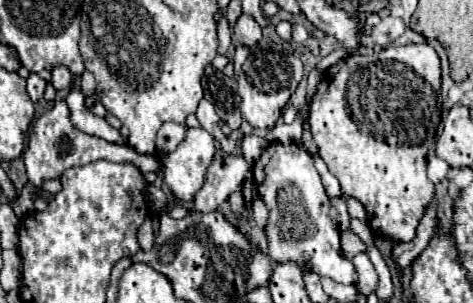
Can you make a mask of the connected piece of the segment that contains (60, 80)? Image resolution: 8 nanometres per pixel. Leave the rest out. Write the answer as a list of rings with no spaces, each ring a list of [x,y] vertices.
[[[63,65],[53,67],[53,69],[51,69],[51,75],[53,75],[51,83],[53,83],[55,89],[67,89],[67,87],[73,83],[73,75],[71,75],[71,71],[69,71],[67,67],[63,67]]]

